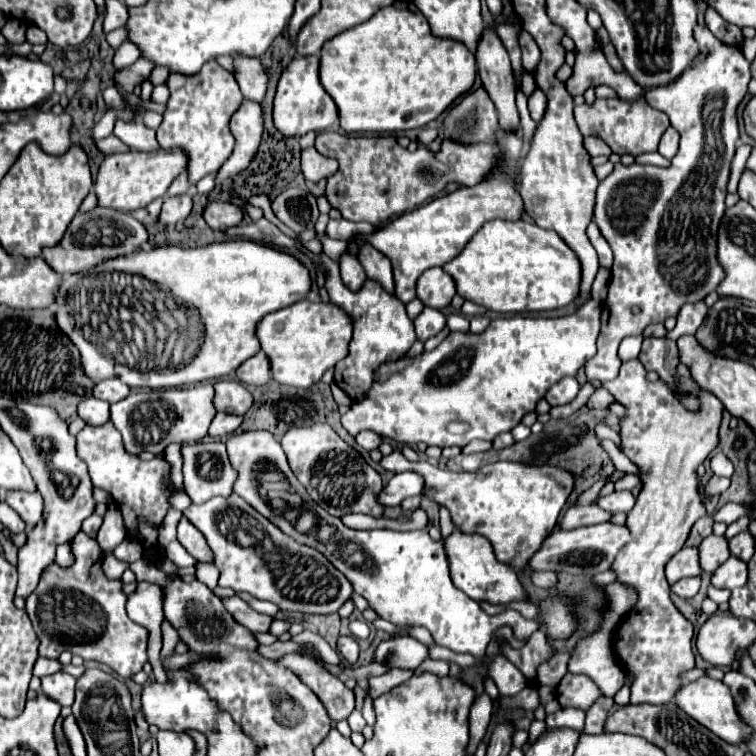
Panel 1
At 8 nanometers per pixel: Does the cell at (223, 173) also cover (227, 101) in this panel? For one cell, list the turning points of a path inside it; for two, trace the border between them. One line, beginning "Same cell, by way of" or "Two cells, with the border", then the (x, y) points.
Two cells, with the border (215, 175), (233, 152), (235, 138), (230, 130), (230, 122), (245, 99)

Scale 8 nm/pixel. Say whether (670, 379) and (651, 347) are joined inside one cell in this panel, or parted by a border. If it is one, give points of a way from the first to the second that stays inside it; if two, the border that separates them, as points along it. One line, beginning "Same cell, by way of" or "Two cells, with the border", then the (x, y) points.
Same cell, by way of (656, 363)

